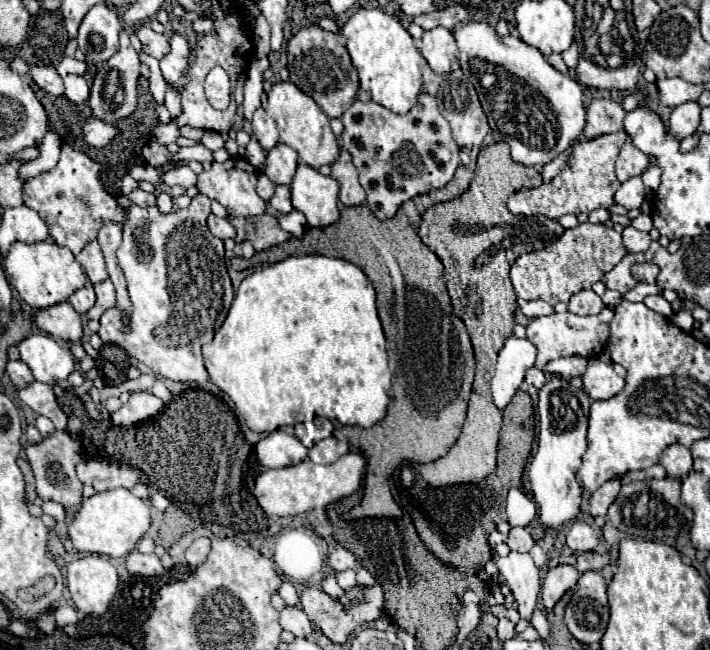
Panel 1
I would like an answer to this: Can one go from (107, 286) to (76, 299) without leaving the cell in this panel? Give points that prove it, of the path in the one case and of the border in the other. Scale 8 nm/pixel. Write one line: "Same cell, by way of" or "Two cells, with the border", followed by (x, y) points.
Two cells, with the border (86, 316), (87, 312), (95, 305), (96, 302), (95, 291), (93, 290), (93, 287), (90, 285)

